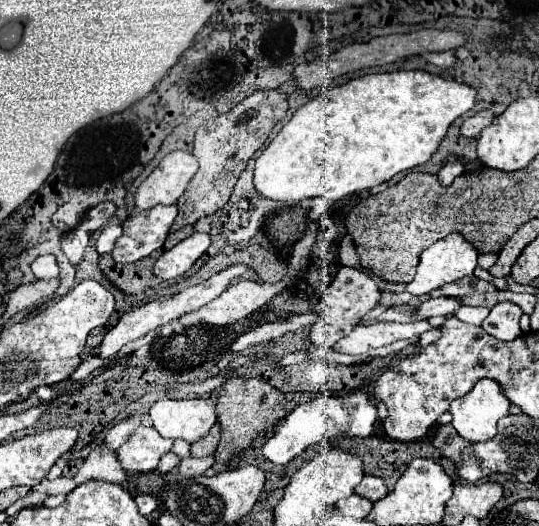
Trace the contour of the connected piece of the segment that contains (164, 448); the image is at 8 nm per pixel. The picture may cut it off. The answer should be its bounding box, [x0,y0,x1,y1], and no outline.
[116,425,172,473]

